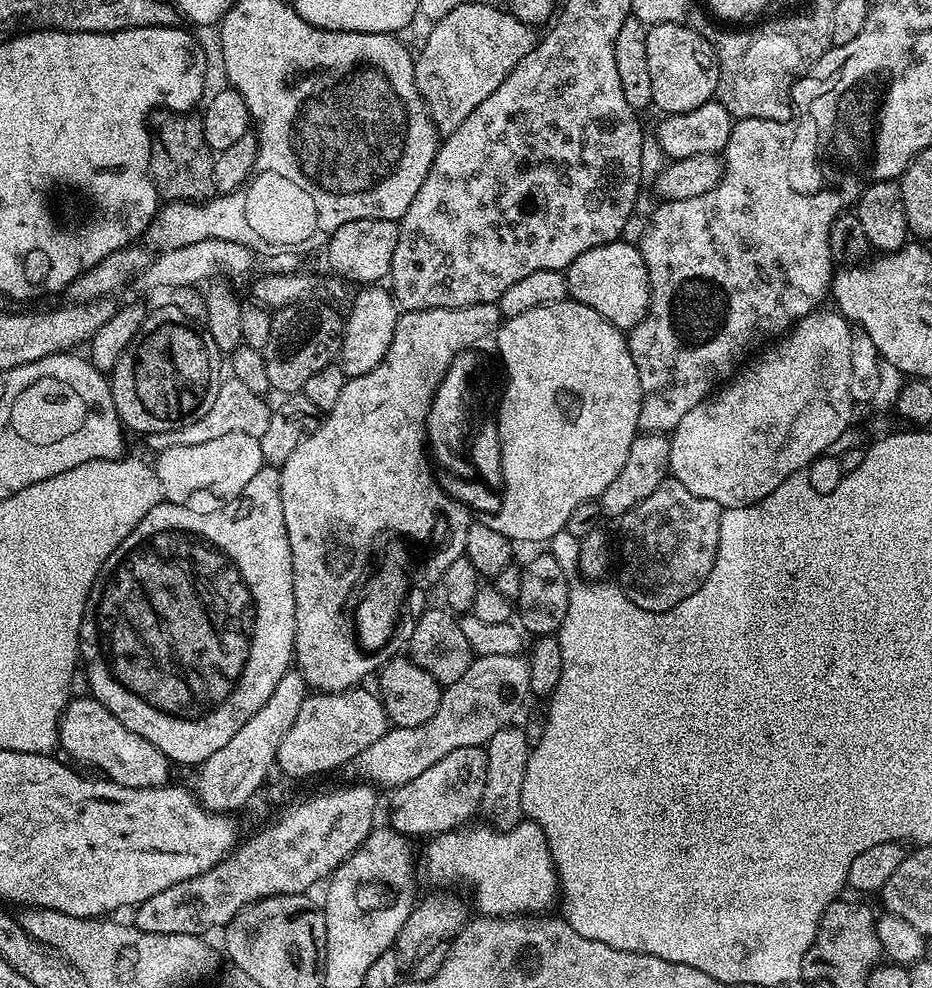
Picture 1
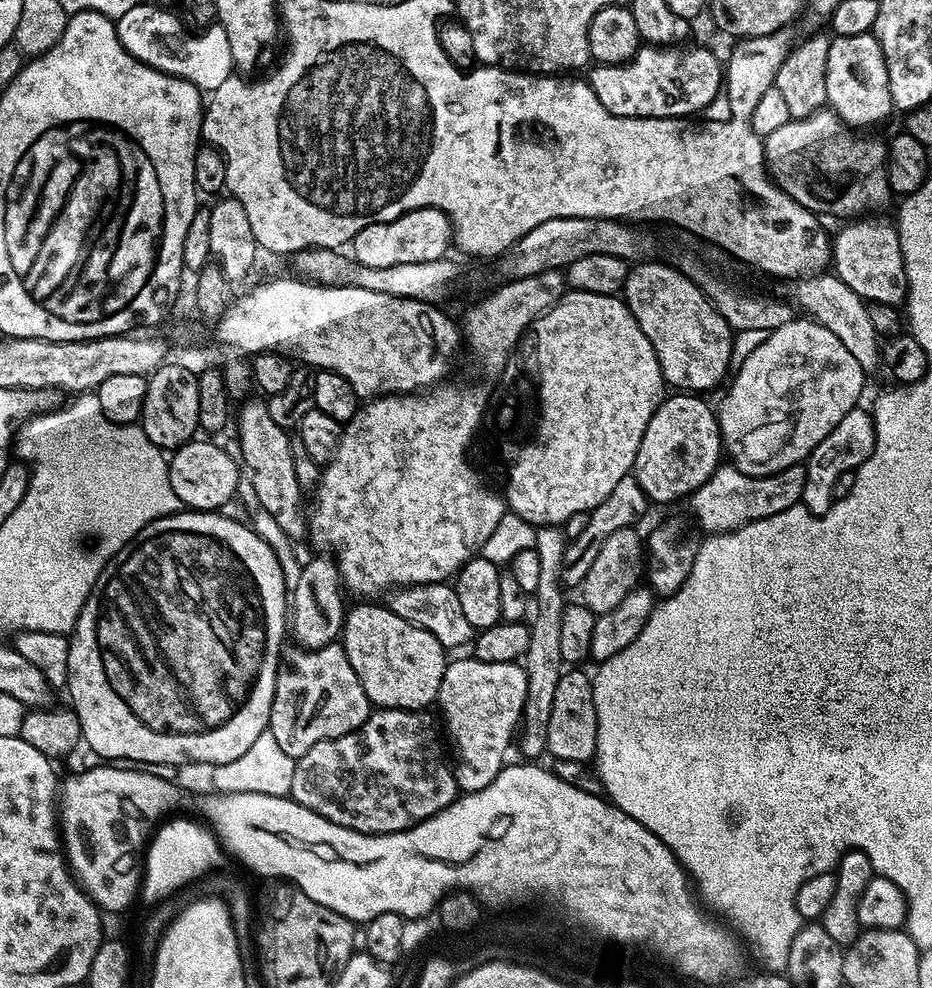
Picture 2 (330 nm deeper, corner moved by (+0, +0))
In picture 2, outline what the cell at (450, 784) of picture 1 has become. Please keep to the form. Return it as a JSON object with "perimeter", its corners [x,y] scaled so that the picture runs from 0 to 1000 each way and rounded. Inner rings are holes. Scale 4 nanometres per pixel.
{"perimeter":[[[501,667],[486,672],[484,669],[477,675],[470,705],[470,714],[476,720],[476,733],[489,756],[489,796],[498,804],[526,796],[543,775],[545,756],[548,753],[550,756],[552,742],[560,733],[567,697],[567,687],[557,671]]]}

